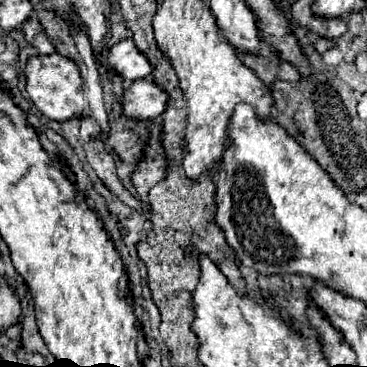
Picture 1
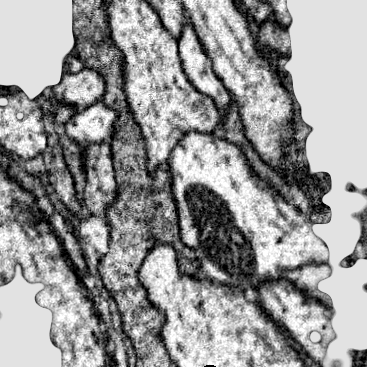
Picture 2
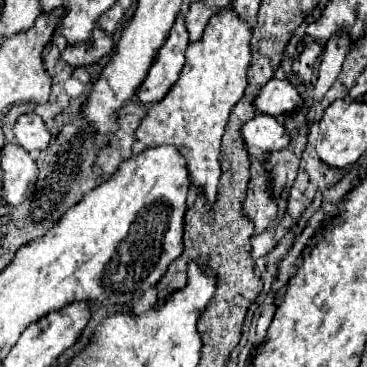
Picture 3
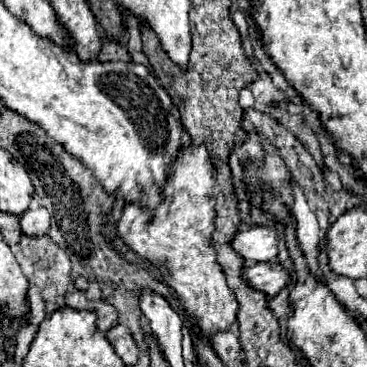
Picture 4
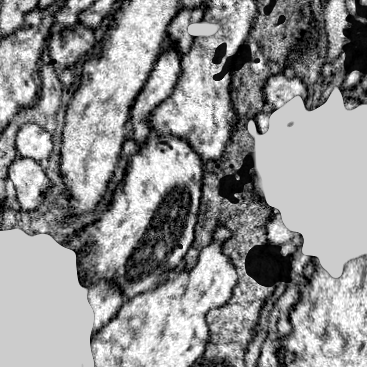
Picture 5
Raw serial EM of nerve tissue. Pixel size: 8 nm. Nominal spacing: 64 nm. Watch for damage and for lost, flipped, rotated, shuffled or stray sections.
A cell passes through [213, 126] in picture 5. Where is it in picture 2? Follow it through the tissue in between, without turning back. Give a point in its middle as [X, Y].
[166, 106]

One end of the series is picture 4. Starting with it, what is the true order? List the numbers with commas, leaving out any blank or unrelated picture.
4, 1, 3, 2, 5

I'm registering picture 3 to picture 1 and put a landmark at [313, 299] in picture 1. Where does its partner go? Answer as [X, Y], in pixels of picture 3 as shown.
[79, 327]

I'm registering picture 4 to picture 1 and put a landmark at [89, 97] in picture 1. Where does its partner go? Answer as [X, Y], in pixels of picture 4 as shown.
[319, 241]

